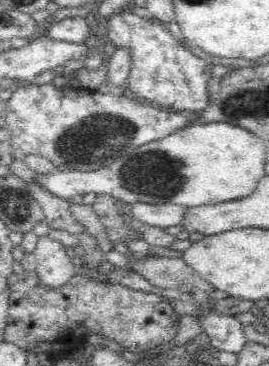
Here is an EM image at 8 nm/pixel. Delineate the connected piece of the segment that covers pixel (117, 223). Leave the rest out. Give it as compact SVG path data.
M97 196L94 204L91 205L100 222L104 226L106 237L114 244L123 244L128 247L131 239L144 240L143 235L131 227L135 219L131 213L131 204L119 205L117 199L107 196Z

